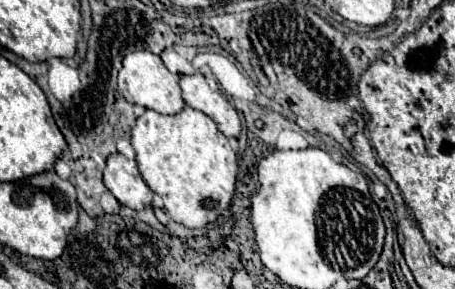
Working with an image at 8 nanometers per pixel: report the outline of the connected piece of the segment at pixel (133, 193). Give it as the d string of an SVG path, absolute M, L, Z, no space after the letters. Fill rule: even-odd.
M115 153L107 159L107 167L103 171L103 183L125 207L141 211L151 205L153 191L143 181L137 163L129 161L121 153Z

